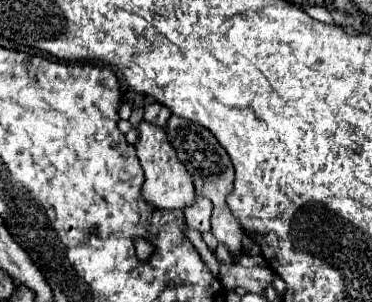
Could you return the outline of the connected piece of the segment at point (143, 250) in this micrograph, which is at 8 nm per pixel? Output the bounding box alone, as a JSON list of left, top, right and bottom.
[134,237,154,263]

